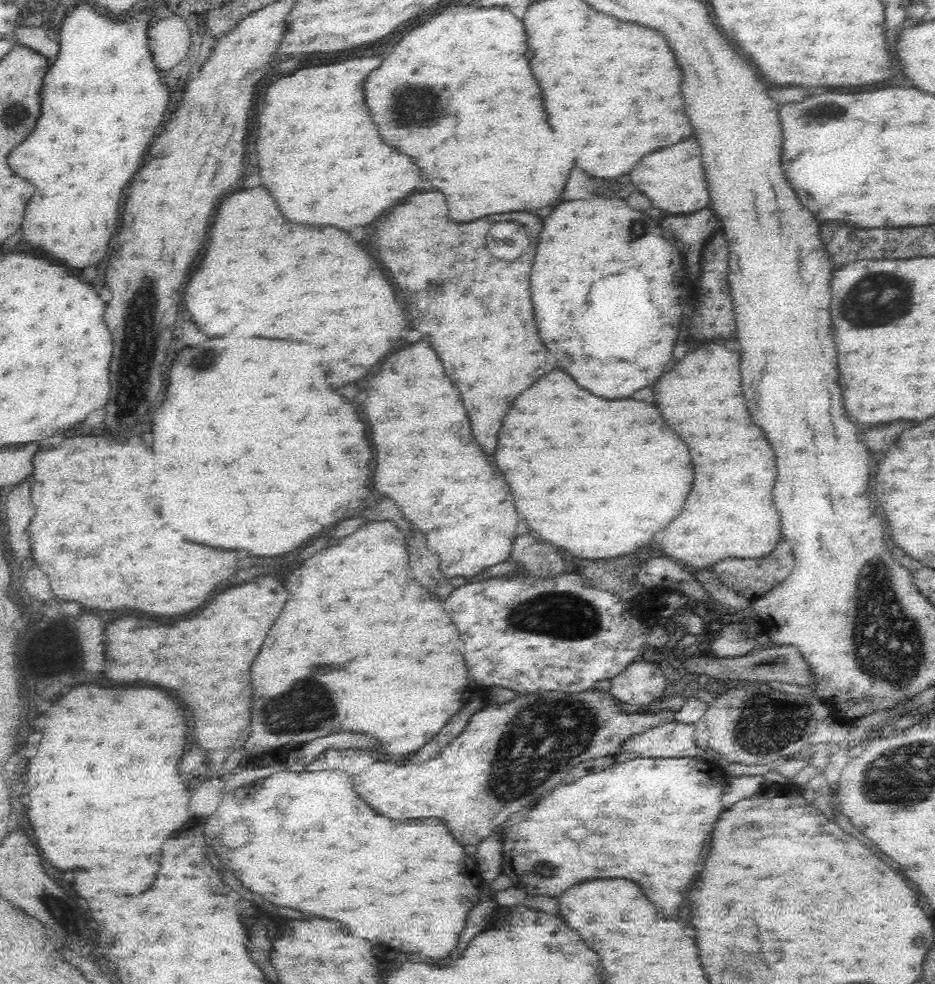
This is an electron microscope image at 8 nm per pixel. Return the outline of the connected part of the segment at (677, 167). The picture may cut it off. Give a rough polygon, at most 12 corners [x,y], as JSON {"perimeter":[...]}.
{"perimeter":[[696,138],[630,172],[654,208],[694,214],[710,196]]}

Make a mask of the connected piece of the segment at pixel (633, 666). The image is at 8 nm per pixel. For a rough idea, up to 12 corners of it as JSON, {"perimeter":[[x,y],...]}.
{"perimeter":[[640,659],[610,680],[620,702],[651,705],[671,681]]}

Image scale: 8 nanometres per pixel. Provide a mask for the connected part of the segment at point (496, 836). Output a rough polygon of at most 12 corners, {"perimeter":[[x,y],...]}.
{"perimeter":[[497,829],[476,848],[482,884],[502,872],[505,836]]}

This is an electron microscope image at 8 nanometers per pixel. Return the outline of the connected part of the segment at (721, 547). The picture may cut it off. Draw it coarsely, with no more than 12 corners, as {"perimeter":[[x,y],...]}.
{"perimeter":[[706,342],[654,386],[694,486],[662,548],[702,570],[780,534],[776,456],[738,354]]}

